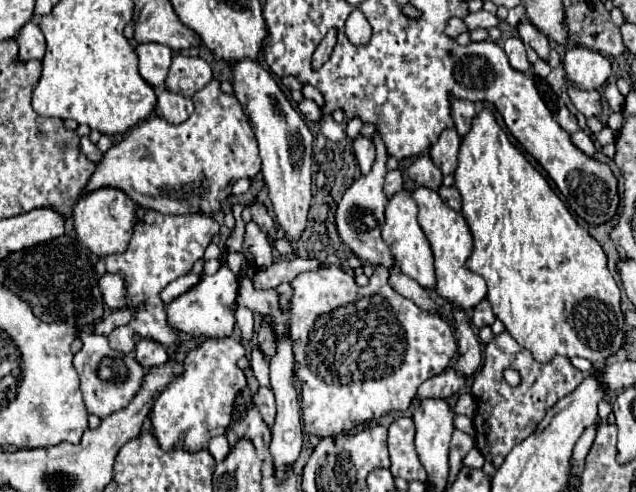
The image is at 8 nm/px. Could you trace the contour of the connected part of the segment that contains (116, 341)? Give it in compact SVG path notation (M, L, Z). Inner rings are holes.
M146 211L146 215L136 223L136 231L128 245L128 251L122 255L108 255L104 261L110 273L124 275L126 301L130 309L136 309L128 325L116 327L110 335L110 347L122 353L130 353L134 345L134 335L158 341L162 345L178 343L178 331L168 325L166 303L160 299L160 291L180 275L190 273L194 261L202 259L204 249L210 245L212 237L220 231L220 225L214 217L208 215L162 215L158 211Z

